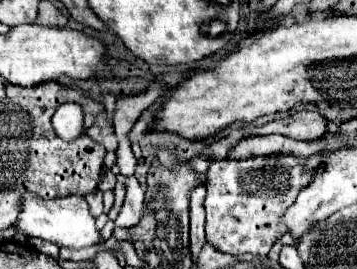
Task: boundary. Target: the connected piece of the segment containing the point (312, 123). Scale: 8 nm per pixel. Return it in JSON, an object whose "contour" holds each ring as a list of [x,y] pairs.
{"contour":[[[299,111],[295,115],[281,115],[267,125],[261,125],[255,129],[257,135],[269,135],[269,133],[281,133],[293,139],[301,141],[313,141],[323,137],[327,131],[327,119],[321,117],[317,111]]]}

